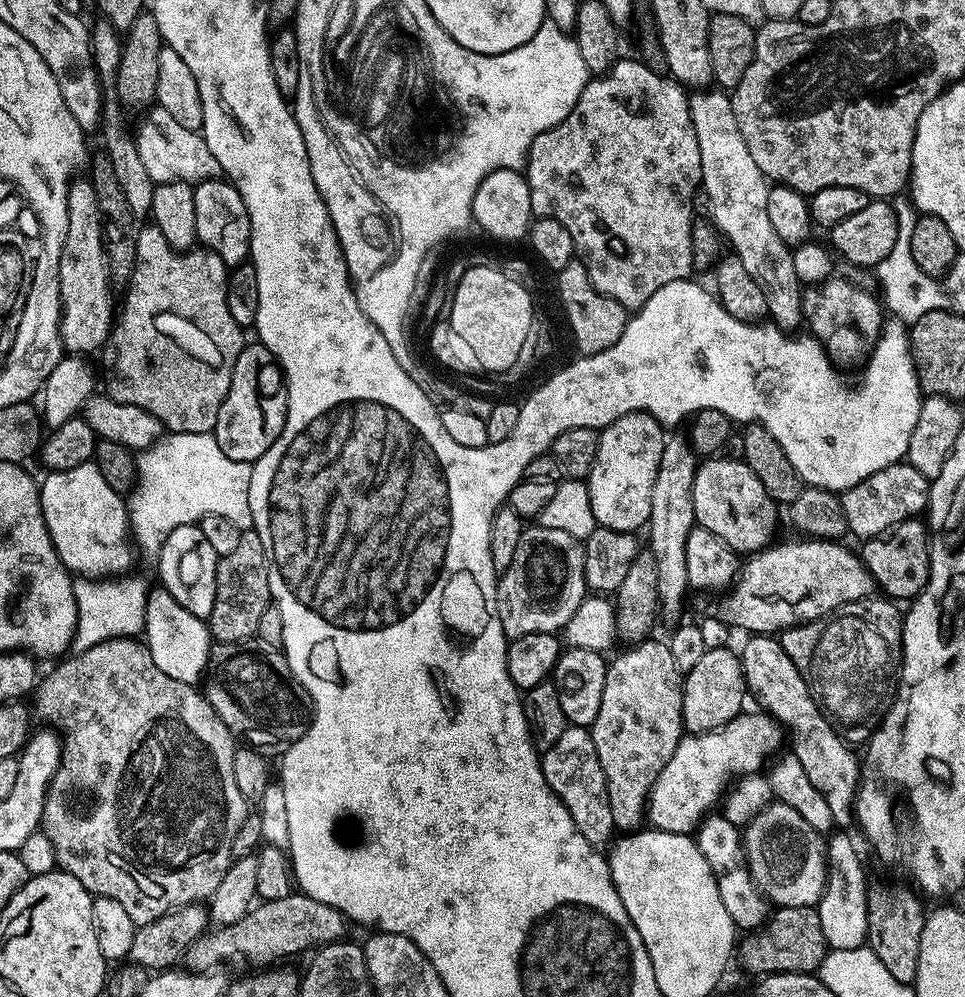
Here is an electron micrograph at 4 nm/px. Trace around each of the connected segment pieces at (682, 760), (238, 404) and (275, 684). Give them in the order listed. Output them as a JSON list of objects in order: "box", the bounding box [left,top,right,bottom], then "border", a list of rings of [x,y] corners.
[{"box":[646,711,781,836],"border":[[[755,711],[734,717],[715,732],[680,737],[674,754],[670,754],[670,762],[662,766],[662,774],[658,774],[648,795],[646,820],[655,831],[683,836],[695,833],[701,820],[721,803],[734,778],[759,773],[769,763],[768,755],[781,751],[781,725],[767,712]]]},{"box":[214,343,288,464],"border":[[[245,343],[238,354],[238,362],[234,362],[230,390],[222,402],[222,410],[218,410],[218,422],[214,429],[218,446],[222,446],[222,454],[247,464],[262,458],[262,454],[274,446],[278,434],[282,434],[287,413],[288,389],[279,364],[265,344]]]},{"box":[202,654,310,750],"border":[[[272,654],[269,660],[240,656],[228,665],[213,663],[207,669],[202,691],[237,741],[257,750],[279,749],[306,734],[310,723],[310,701],[298,678],[290,670],[288,657]]]}]

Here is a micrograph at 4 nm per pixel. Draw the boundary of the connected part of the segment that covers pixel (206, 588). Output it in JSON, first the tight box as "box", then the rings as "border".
{"box":[159,523,218,618],"border":[[[199,523],[178,526],[166,538],[166,542],[159,552],[160,580],[159,583],[179,602],[190,614],[206,618],[214,610],[216,598],[216,566],[218,557],[216,551],[205,538]]]}

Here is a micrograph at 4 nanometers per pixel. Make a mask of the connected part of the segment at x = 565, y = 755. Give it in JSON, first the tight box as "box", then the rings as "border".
{"box":[540,726,617,845],"border":[[[575,726],[567,728],[562,738],[558,738],[558,742],[554,742],[554,746],[550,746],[543,753],[540,765],[548,788],[554,790],[554,794],[564,803],[566,810],[570,810],[574,826],[578,826],[581,834],[592,844],[607,845],[617,829],[614,826],[614,817],[610,814],[610,798],[606,794],[606,774],[602,774],[602,762],[598,762],[598,750],[594,750],[591,731]]]}

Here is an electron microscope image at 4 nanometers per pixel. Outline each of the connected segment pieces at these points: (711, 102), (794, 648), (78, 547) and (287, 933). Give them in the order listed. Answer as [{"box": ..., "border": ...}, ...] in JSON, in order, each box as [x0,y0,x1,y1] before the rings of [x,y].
[{"box":[688,90,804,330],"border":[[[696,90],[688,97],[688,109],[692,125],[698,138],[698,150],[702,154],[702,192],[708,195],[708,208],[712,211],[710,220],[719,229],[721,237],[725,241],[732,243],[731,251],[746,266],[750,278],[758,282],[758,287],[762,289],[762,294],[766,298],[768,316],[771,323],[778,328],[785,330],[796,330],[801,327],[804,319],[802,310],[802,298],[804,297],[802,285],[798,274],[794,274],[794,258],[792,248],[778,238],[773,224],[770,222],[770,214],[766,214],[766,198],[768,197],[769,181],[758,170],[758,162],[750,158],[750,150],[746,150],[746,138],[742,138],[742,130],[738,130],[738,122],[734,118],[732,101],[729,93],[724,90]]]},{"box":[778,599,902,725],"border":[[[876,599],[841,604],[823,620],[785,628],[778,636],[782,650],[795,660],[798,674],[808,683],[813,700],[837,725],[860,724],[867,716],[875,717],[898,680],[902,612],[891,599]]]},{"box":[38,462,134,578],"border":[[[94,462],[74,466],[74,470],[49,471],[47,475],[38,484],[42,518],[62,566],[76,578],[123,577],[129,571],[134,553],[125,497],[102,478],[102,470]]]},{"box":[187,894,346,972],"border":[[[293,894],[277,900],[265,900],[257,903],[238,922],[209,930],[197,938],[188,947],[187,967],[193,972],[210,972],[224,966],[227,960],[249,960],[252,964],[260,964],[256,966],[266,966],[283,961],[280,960],[283,956],[307,953],[317,946],[345,939],[344,924],[346,917],[343,913],[326,902],[318,902],[318,898]]]}]

